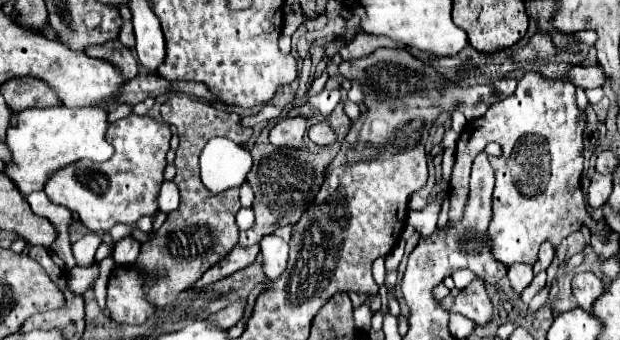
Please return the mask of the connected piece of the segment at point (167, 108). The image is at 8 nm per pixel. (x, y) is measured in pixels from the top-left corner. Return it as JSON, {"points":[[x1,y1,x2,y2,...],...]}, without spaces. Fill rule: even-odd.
{"points":[[173,93,161,105,161,117,169,125,175,125,179,133,179,147,175,157,177,173,173,181,179,187,181,203,175,211,167,215,161,229,147,243,141,245,141,253,133,263,133,267,137,267,143,277,157,277,157,281,147,287,145,295,147,301,151,301,151,305,155,307,169,305,181,291,193,287,209,267,219,263,237,245,239,231,235,227,235,215,241,209,239,189,227,189,219,195,207,191,199,177,199,153,203,145,217,135,235,139,235,143,247,143,251,137,251,129,239,125,237,113,215,109,209,103,191,99,183,93]]}

